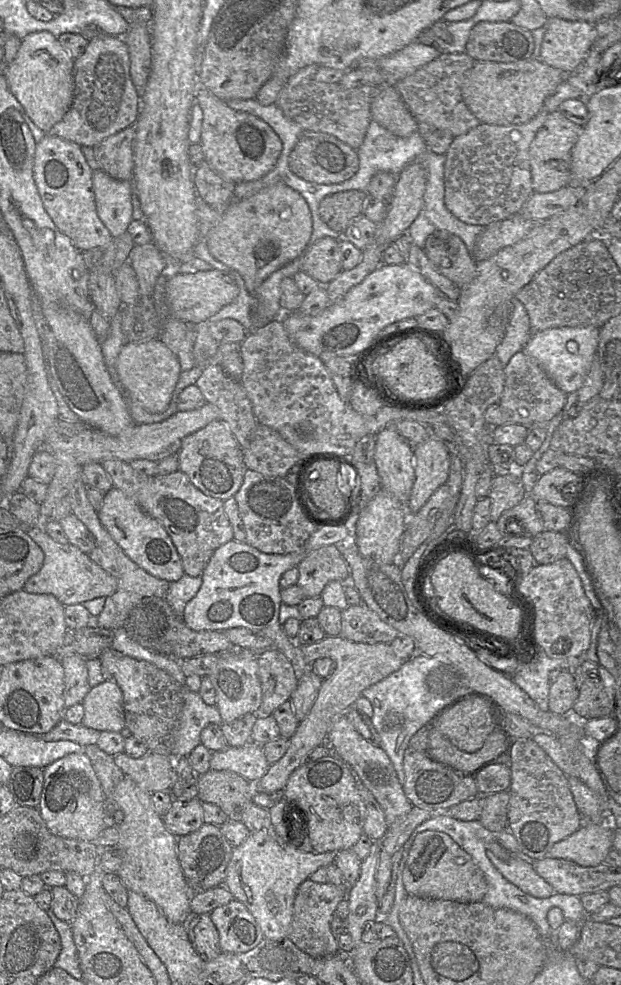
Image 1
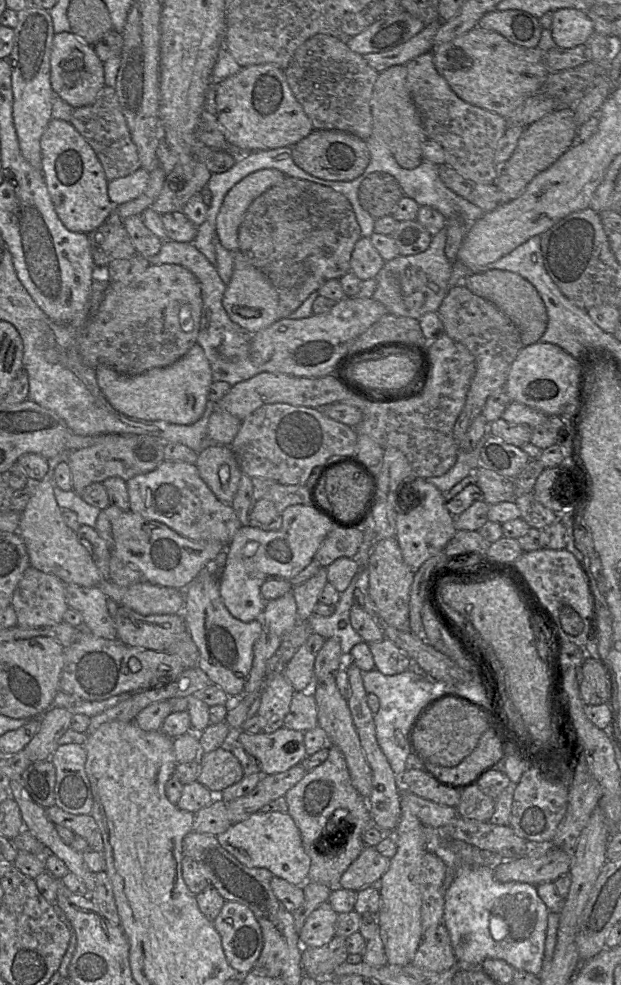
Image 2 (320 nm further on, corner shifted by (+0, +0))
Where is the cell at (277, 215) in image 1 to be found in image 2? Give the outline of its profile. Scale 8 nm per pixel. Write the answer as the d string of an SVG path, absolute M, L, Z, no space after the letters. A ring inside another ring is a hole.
M262 169L245 176L227 192L216 217L216 234L225 249L239 250L238 229L249 205L284 178L277 169Z

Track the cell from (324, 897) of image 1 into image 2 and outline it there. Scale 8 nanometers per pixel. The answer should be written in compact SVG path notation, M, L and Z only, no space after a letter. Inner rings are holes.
M328 901L314 909L306 918L301 931L298 933L303 948L322 947L328 944L336 935L336 920L337 913Z

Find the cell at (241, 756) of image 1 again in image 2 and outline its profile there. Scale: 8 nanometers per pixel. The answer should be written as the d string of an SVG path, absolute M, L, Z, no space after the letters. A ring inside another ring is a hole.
M281 727L272 733L249 734L239 731L233 738L257 759L262 775L272 775L300 765L307 756L304 733Z

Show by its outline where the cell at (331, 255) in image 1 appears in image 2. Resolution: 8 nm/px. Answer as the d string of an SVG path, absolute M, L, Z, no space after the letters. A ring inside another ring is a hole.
M285 176L280 183L254 199L238 229L239 251L248 263L268 278L277 291L282 318L295 311L325 282L340 279L350 271L351 254L361 237L351 203L343 194L330 187L291 176Z

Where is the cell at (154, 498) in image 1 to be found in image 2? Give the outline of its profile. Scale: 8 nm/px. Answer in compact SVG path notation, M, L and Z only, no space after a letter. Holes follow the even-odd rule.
M163 461L152 472L126 482L130 510L147 521L162 523L192 540L214 540L228 546L242 526L231 505L223 504L199 476L195 464Z

